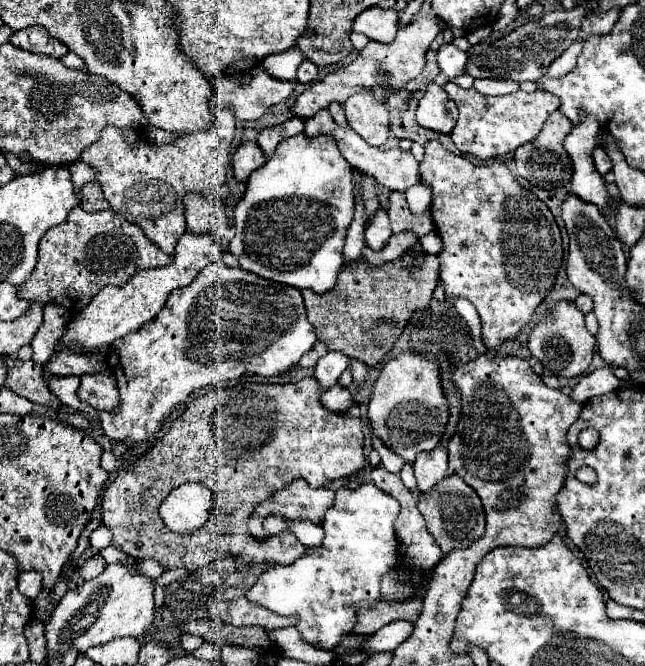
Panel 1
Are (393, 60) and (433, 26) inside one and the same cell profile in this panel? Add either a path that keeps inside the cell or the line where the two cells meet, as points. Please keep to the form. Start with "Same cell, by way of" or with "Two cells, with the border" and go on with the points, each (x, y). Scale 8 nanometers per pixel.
Same cell, by way of (411, 42)

